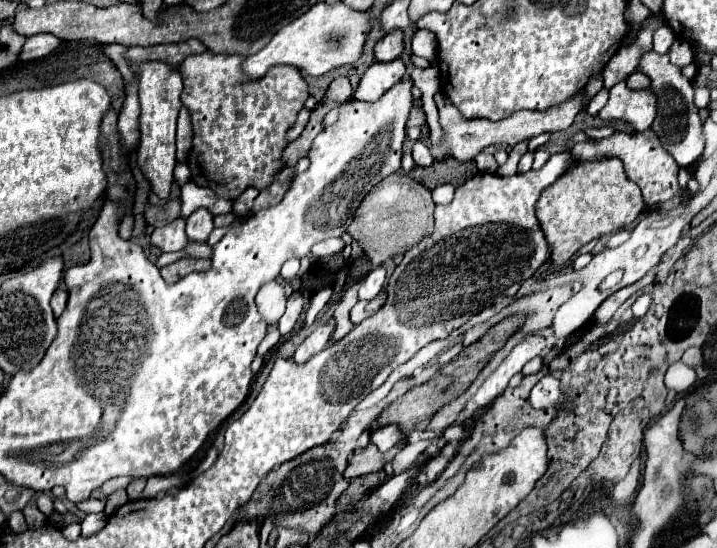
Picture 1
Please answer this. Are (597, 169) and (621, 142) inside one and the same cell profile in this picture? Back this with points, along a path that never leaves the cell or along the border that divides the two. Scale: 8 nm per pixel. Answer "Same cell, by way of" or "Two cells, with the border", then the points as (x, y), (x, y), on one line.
Two cells, with the border (574, 159), (619, 158), (623, 162), (627, 176), (641, 189), (646, 208)

